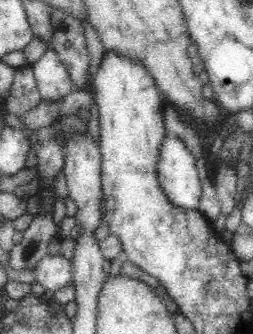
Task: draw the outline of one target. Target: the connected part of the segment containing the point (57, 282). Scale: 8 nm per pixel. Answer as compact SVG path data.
M58 254L55 256L46 255L34 268L35 281L41 284L44 288L45 293L51 293L55 290L64 288L72 280L72 263L67 259L64 259L62 255Z

